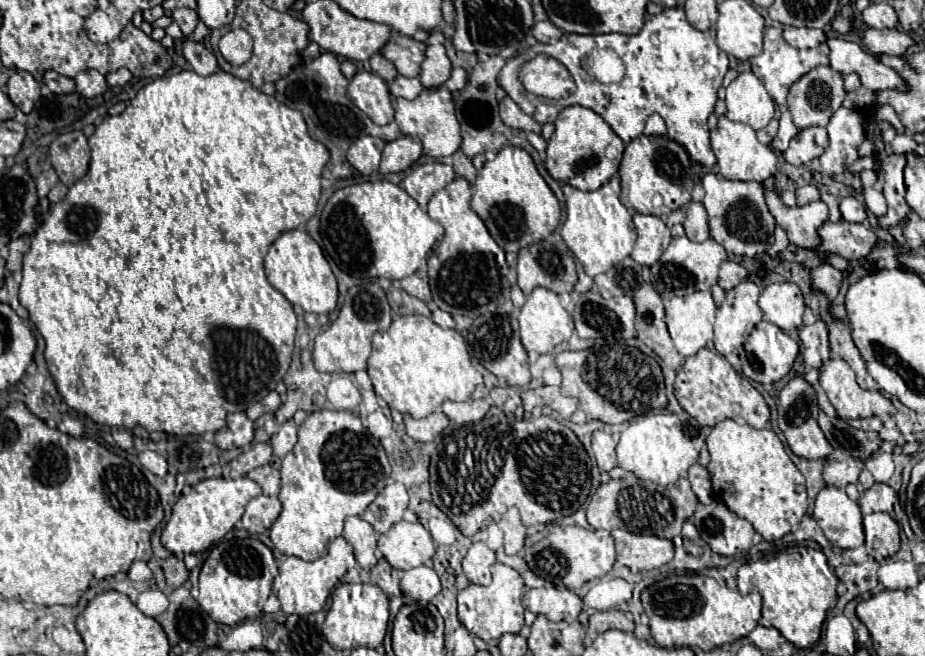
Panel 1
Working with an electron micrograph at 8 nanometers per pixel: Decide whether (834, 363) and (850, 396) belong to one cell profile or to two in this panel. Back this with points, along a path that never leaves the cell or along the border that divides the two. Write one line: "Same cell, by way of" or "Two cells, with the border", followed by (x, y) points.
Same cell, by way of (848, 379)

